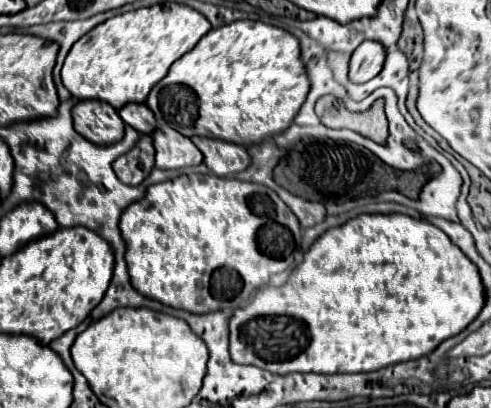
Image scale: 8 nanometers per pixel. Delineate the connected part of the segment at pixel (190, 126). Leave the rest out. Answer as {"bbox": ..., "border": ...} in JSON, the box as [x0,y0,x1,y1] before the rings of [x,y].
{"bbox":[146,20,310,146],"border":[[[238,20],[210,30],[192,52],[178,58],[178,62],[170,66],[166,78],[150,90],[146,104],[154,110],[158,126],[170,126],[188,138],[214,136],[226,142],[250,146],[284,132],[296,118],[308,92],[310,80],[300,60],[298,38],[258,20]]]}

